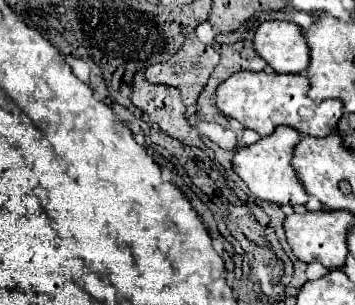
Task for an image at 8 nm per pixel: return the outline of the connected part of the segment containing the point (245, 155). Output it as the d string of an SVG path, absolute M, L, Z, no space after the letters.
M280 126L272 134L260 138L258 142L238 148L232 158L234 172L250 188L250 192L254 196L258 196L260 200L274 202L274 204L288 204L288 206L304 206L308 200L308 194L300 186L300 182L292 170L292 164L290 164L292 148L296 146L296 142L300 142L300 134L294 128Z

